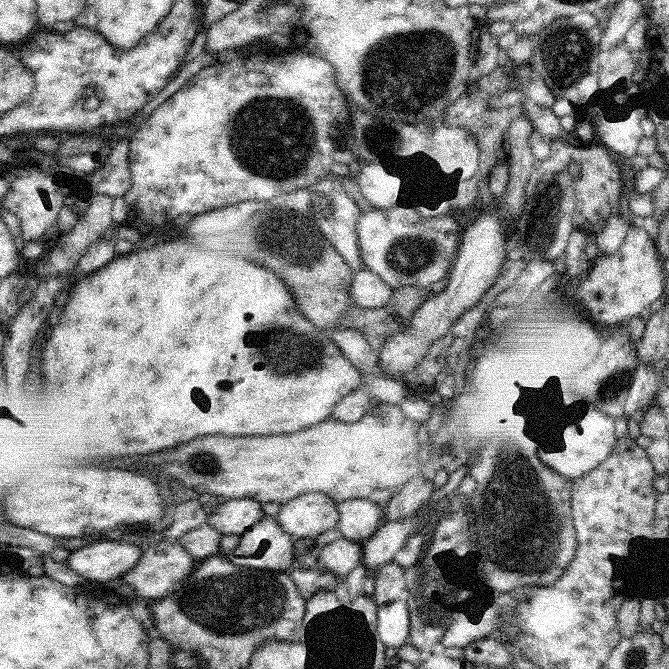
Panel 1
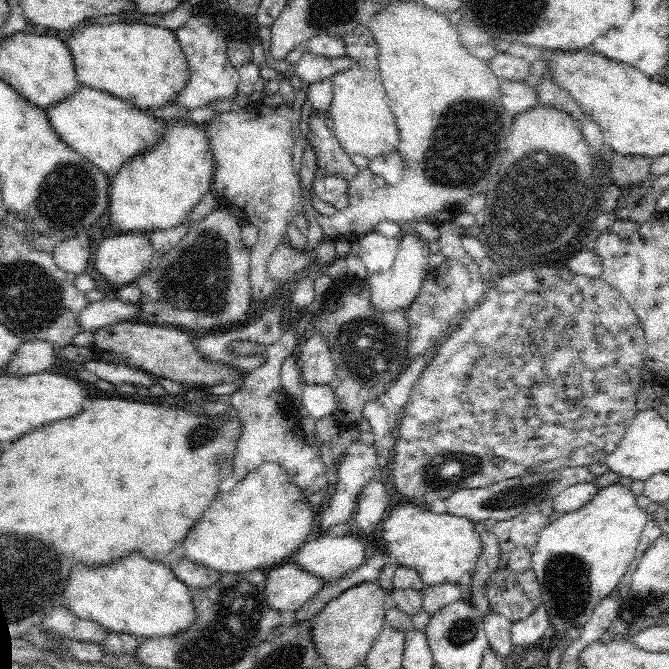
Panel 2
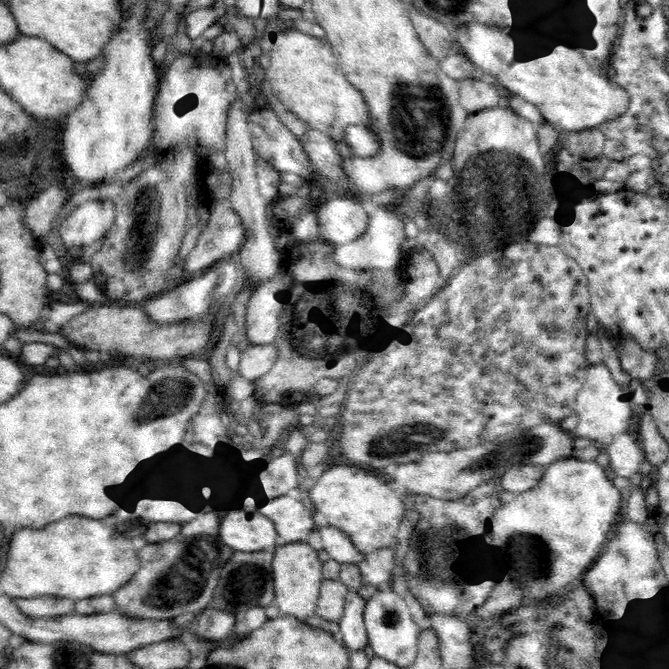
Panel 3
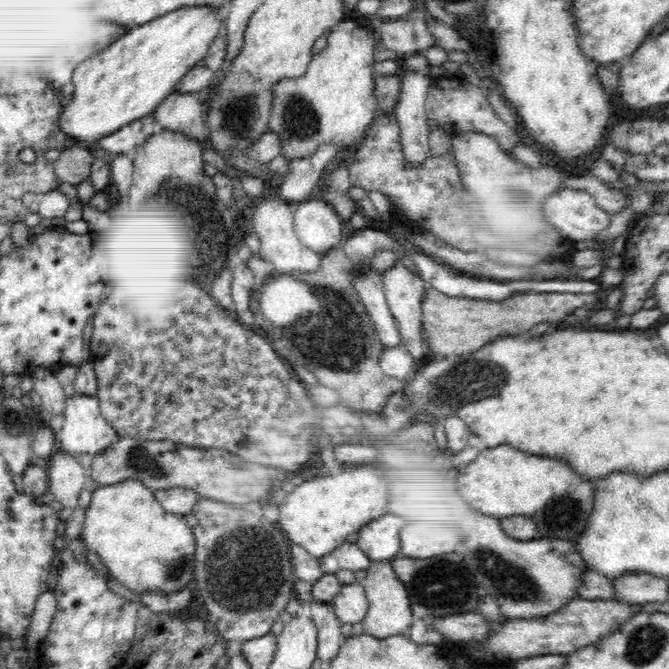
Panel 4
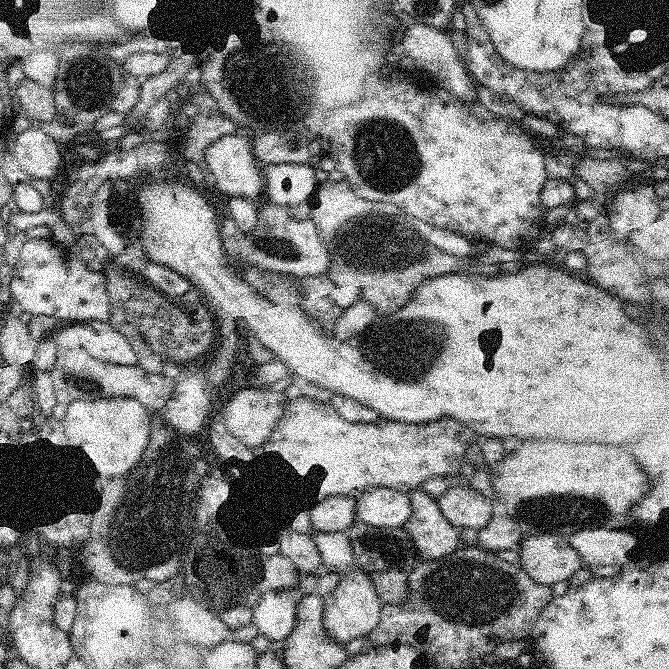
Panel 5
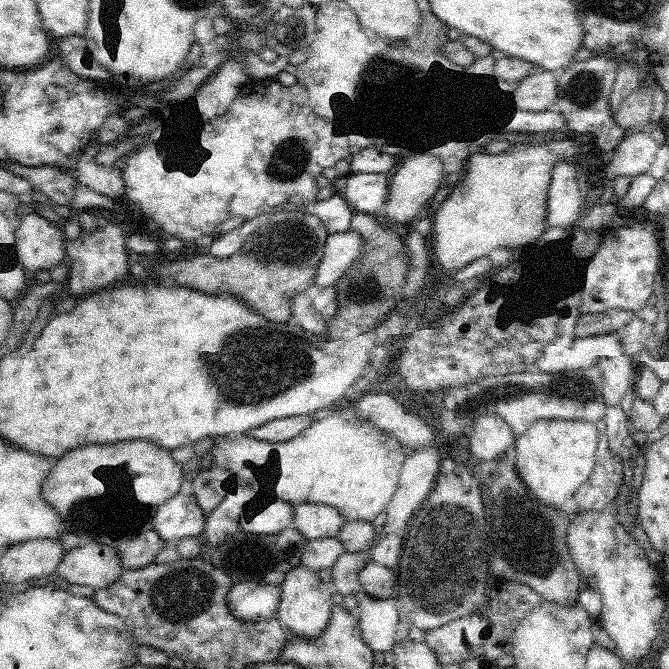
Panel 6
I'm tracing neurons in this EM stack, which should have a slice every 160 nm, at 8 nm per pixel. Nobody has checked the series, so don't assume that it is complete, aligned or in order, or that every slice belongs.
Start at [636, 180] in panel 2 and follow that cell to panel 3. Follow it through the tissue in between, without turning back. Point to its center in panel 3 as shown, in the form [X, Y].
[588, 144]

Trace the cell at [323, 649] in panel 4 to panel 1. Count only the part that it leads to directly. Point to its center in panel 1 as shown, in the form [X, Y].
[393, 621]

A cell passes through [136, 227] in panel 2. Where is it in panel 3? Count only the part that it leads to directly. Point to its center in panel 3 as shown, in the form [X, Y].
[115, 122]

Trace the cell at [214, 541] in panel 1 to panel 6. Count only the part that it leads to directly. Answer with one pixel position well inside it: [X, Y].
[134, 553]

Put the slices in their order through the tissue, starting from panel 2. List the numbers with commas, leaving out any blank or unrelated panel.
2, 3, 4, 6, 5, 1

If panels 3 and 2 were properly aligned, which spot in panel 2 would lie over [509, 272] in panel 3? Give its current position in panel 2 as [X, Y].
[550, 303]

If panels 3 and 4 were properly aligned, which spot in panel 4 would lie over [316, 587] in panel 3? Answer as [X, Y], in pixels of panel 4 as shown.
[373, 601]

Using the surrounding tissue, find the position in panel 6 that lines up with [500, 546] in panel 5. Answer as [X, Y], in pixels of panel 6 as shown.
[162, 549]

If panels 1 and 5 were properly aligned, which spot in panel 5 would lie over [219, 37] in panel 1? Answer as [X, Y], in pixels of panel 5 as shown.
[434, 53]

